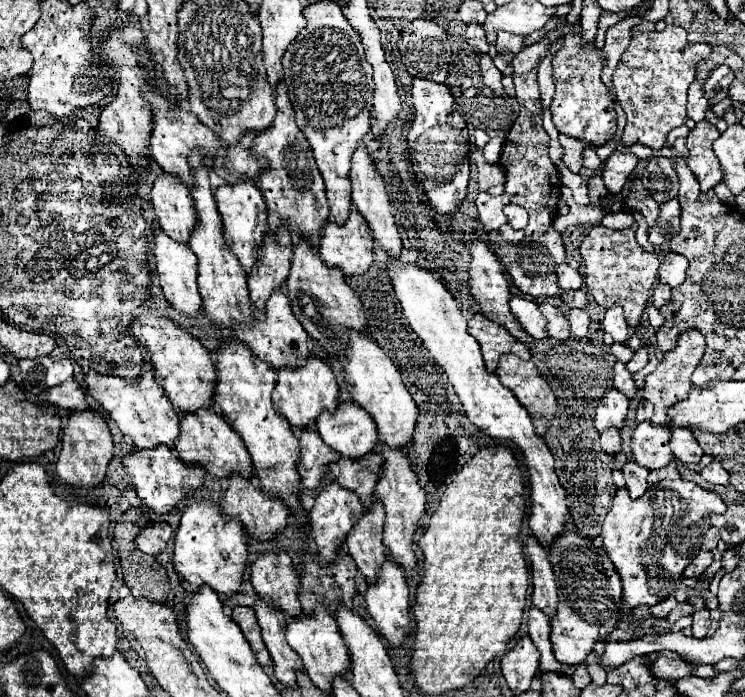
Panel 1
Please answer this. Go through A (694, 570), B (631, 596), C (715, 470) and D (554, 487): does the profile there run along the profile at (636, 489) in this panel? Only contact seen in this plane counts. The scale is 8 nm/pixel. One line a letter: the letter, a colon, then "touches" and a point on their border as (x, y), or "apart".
A: apart
B: touches (632, 497)
C: apart
D: apart

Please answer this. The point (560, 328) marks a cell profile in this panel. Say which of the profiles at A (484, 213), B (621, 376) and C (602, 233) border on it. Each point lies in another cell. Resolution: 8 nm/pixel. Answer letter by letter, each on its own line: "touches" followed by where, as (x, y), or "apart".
A: apart
B: apart
C: apart

